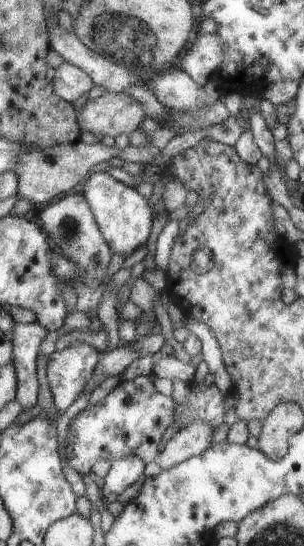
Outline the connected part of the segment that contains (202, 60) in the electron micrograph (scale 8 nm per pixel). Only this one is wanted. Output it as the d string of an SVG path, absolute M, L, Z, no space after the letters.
M210 33L197 36L197 41L181 57L179 66L201 86L210 78L221 63L224 54L224 45L217 34Z

